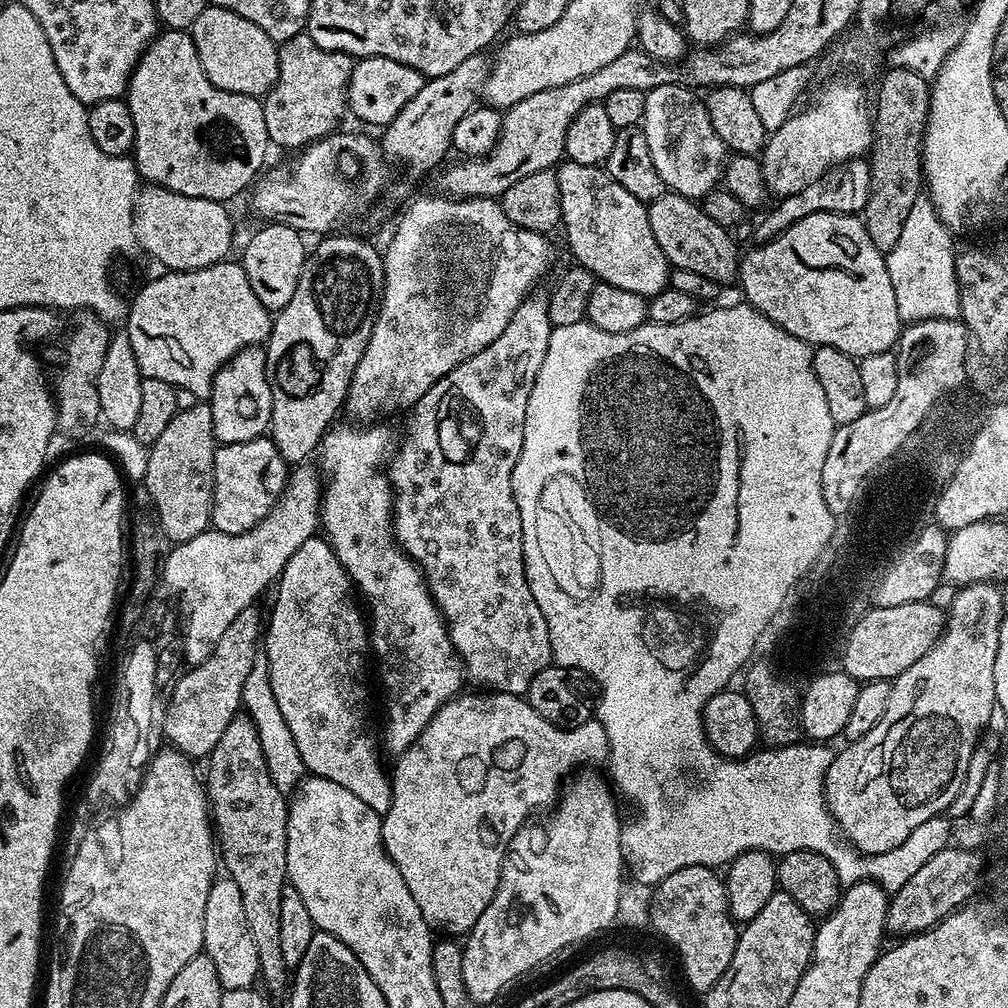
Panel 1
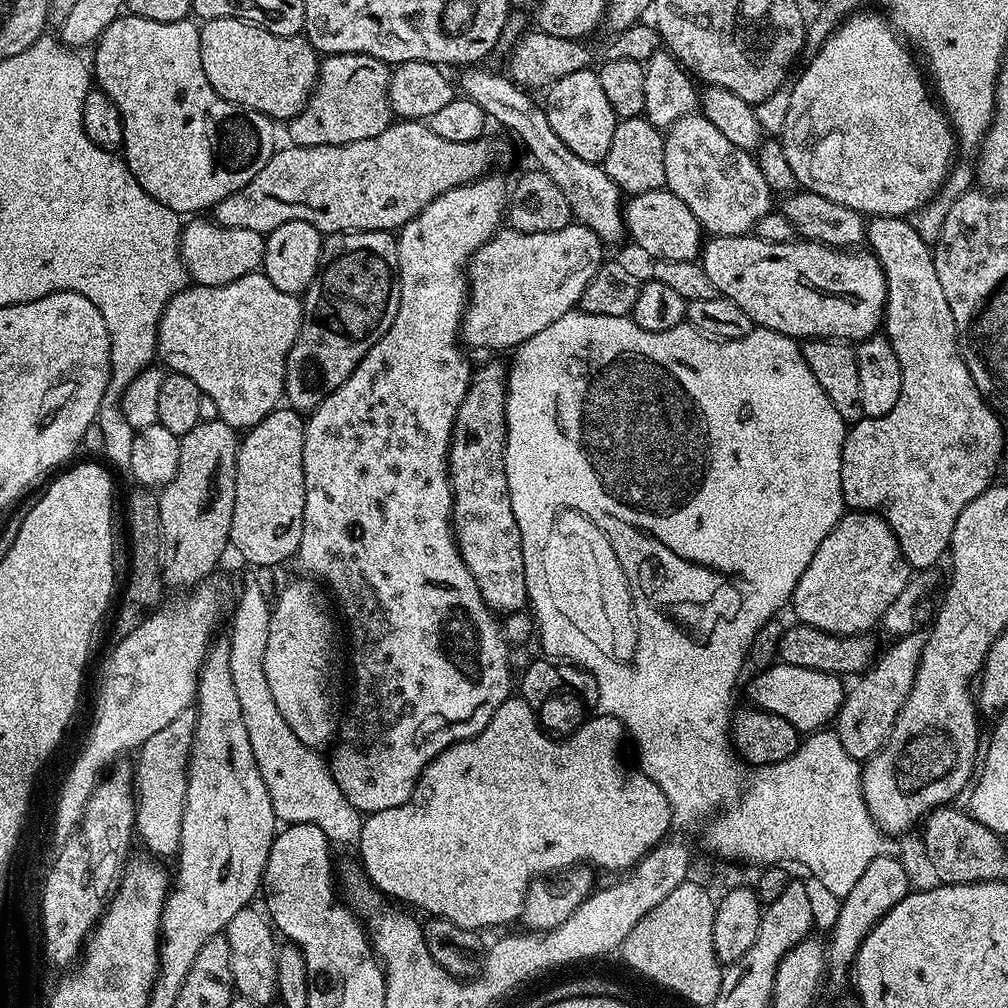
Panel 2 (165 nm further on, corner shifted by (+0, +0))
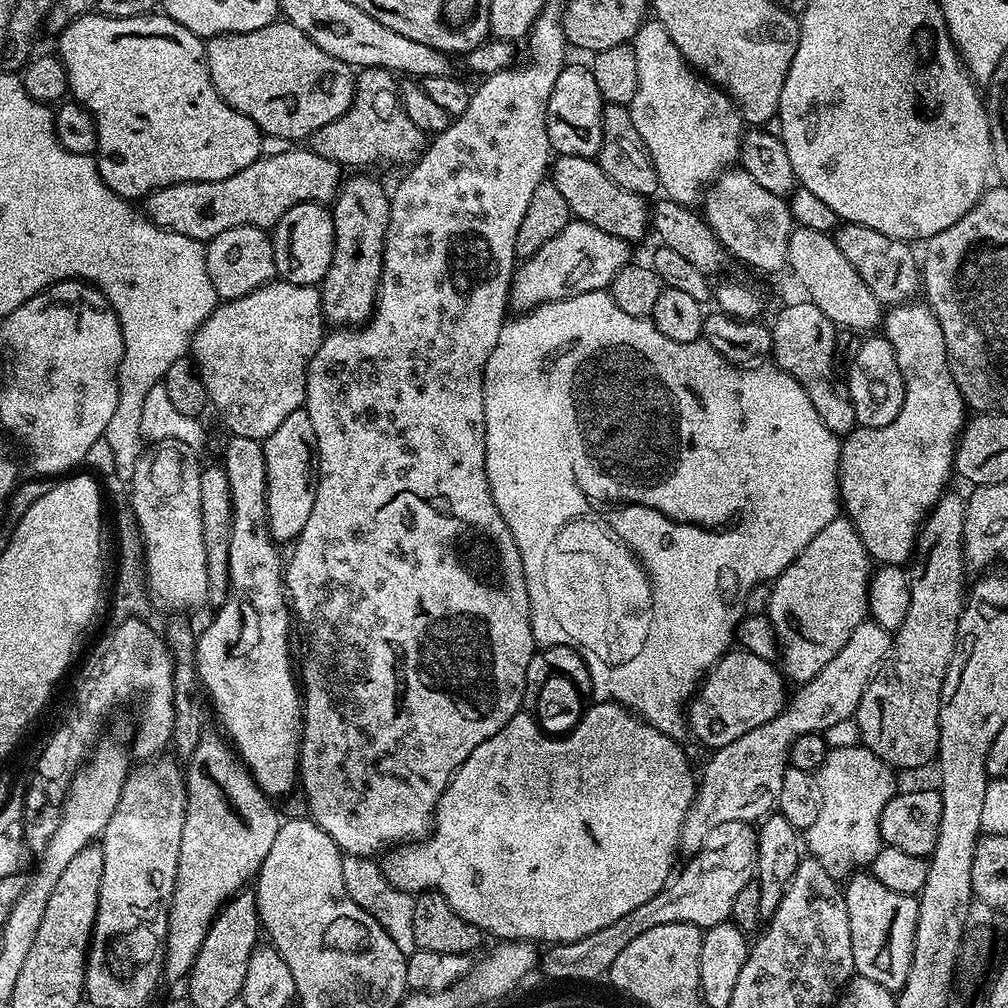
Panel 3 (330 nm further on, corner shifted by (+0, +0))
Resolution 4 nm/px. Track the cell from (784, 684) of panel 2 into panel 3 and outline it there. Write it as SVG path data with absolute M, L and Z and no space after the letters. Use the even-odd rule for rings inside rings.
M729 650L706 673L692 699L687 701L687 727L708 747L708 750L730 746L730 742L734 742L734 738L742 738L742 734L750 734L750 730L754 730L754 726L766 726L766 722L770 722L770 718L774 718L783 710L786 703L784 684L786 685L786 677L773 661L766 658L758 658L758 654L750 654L743 650Z

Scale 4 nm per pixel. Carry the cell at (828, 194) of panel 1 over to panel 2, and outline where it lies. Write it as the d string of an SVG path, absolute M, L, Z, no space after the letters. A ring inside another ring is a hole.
M873 216L866 224L866 244L880 261L880 267L883 268L886 278L888 297L884 307L882 332L887 336L890 346L894 346L894 354L898 354L898 366L902 370L902 394L898 398L898 402L894 402L894 410L890 410L885 416L865 416L863 420L855 421L847 429L842 446L842 494L844 503L849 509L876 512L888 523L898 542L900 553L906 558L909 569L928 570L936 566L932 564L939 562L943 552L945 555L949 551L954 534L954 522L958 522L958 514L962 514L964 507L974 498L978 498L978 494L993 487L994 481L997 479L995 476L998 476L1001 459L1005 455L1004 428L1000 425L1001 417L988 405L987 400L970 378L970 370L966 366L956 338L954 314L950 314L950 305L946 303L946 293L943 292L942 286L938 282L938 270L934 270L934 258L929 241L921 238L911 219L903 216Z

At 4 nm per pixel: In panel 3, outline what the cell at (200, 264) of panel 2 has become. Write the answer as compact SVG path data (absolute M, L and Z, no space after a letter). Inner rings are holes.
M238 226L234 230L222 230L222 234L207 241L204 253L210 282L214 282L214 290L221 301L242 298L276 276L272 238L263 228Z

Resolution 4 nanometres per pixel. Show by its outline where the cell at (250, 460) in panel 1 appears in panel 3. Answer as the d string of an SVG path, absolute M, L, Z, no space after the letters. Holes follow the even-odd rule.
M307 408L294 410L282 421L282 426L274 430L262 442L266 470L268 471L268 531L277 542L295 541L302 534L302 526L306 526L310 518L310 510L314 510L316 490L314 481L318 476L318 461L316 459L316 435L314 425L310 422Z

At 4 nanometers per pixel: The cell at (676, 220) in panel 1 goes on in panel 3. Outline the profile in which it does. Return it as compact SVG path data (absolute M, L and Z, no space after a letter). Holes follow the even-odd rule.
M587 156L555 157L550 168L550 183L558 186L573 217L619 240L635 242L650 232L650 204L645 197L622 190L602 171L595 159Z

